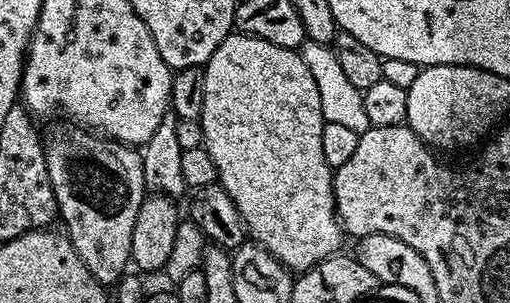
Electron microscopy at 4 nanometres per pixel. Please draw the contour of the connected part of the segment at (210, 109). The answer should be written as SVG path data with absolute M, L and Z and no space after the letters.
M233 32L226 40L222 40L222 44L218 44L214 56L210 56L210 60L202 69L204 72L204 95L199 119L204 137L203 147L206 152L210 152L210 160L214 160L216 182L228 193L230 200L234 200L234 208L238 208L247 237L255 245L274 255L282 265L288 267L292 272L309 270L314 264L332 257L341 249L342 227L339 218L336 217L336 201L332 191L334 170L333 167L326 164L326 156L322 153L322 128L325 123L322 116L322 100L318 97L314 76L310 76L310 68L306 68L306 64L295 50L278 48L278 44L270 44L270 40Z

